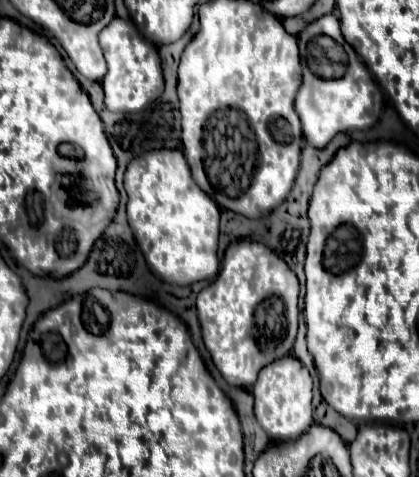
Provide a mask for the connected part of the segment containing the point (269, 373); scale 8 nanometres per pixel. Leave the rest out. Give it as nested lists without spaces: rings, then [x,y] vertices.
[[[285,355],[281,359],[275,359],[273,363],[265,365],[259,371],[255,385],[251,387],[251,393],[255,397],[257,421],[267,431],[271,441],[297,439],[297,435],[301,435],[313,423],[311,389],[313,389],[313,379],[309,375],[307,367],[293,355]]]

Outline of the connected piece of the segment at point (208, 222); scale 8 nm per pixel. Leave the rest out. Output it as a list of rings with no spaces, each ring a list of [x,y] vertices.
[[[167,147],[153,149],[131,159],[125,171],[125,191],[129,195],[127,201],[129,225],[153,273],[157,273],[163,281],[177,285],[191,285],[201,279],[215,279],[219,271],[217,243],[219,243],[221,209],[209,195],[205,195],[205,191],[201,191],[201,187],[197,187],[197,183],[189,173],[189,165],[179,149],[167,149]]]

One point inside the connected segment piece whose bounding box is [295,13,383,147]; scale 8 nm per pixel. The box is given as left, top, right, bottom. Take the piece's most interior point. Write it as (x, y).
(326, 107)

